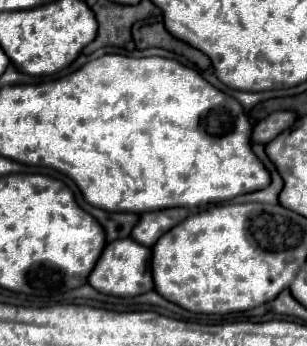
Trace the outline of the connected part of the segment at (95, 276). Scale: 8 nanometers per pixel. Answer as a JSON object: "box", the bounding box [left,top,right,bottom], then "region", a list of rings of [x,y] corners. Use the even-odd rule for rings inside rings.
{"box":[89,237,153,297],"region":[[[131,237],[127,239],[115,239],[105,245],[95,269],[89,275],[89,285],[105,295],[115,297],[135,297],[141,293],[147,293],[153,289],[151,281],[151,249],[145,245],[139,245]]]}

